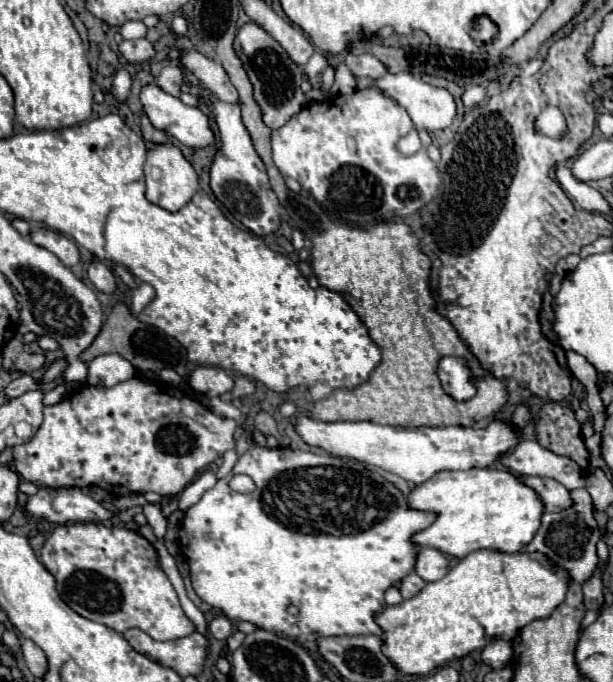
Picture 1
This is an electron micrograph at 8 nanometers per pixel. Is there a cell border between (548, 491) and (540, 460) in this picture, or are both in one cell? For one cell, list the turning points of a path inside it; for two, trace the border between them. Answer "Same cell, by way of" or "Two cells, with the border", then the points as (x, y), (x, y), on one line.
Two cells, with the border (518, 476), (530, 475), (548, 477), (549, 479), (554, 479), (555, 481), (562, 483), (570, 492)

